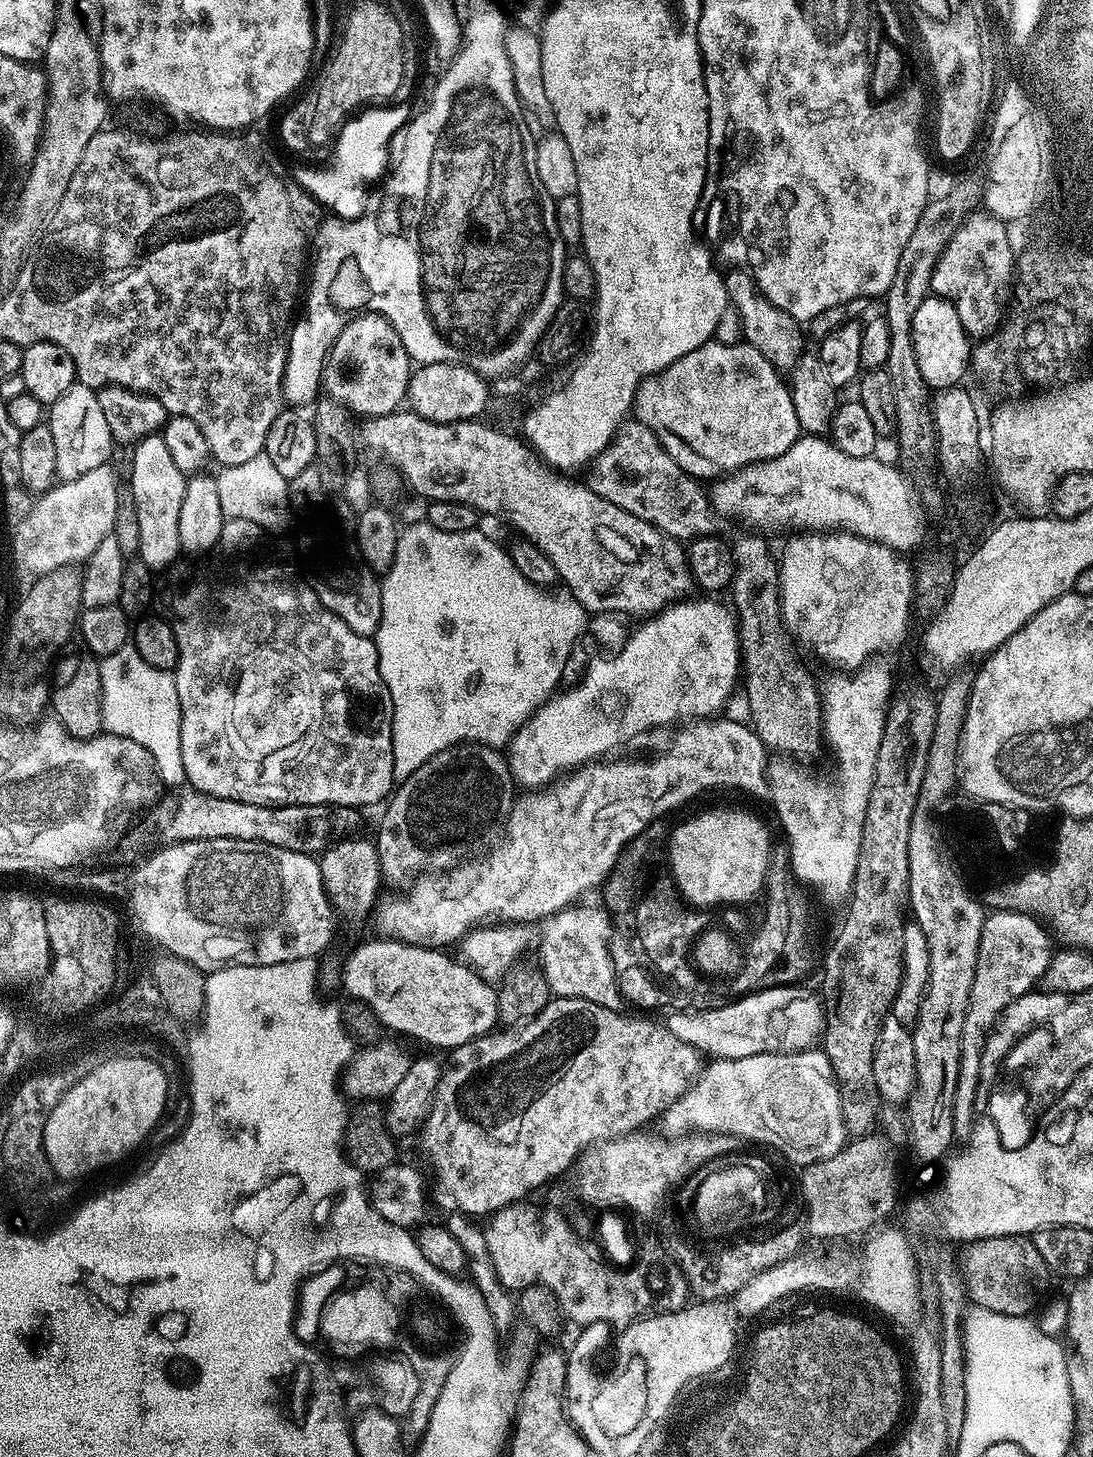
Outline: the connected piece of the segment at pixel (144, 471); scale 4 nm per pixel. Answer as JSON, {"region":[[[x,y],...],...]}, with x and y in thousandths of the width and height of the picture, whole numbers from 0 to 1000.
{"region":[[[149,299],[134,299],[120,308],[121,341],[119,345],[126,353],[126,384],[136,393],[145,394],[167,382],[163,369],[163,355],[167,353],[167,342],[170,342],[170,325],[159,320],[159,314]]]}

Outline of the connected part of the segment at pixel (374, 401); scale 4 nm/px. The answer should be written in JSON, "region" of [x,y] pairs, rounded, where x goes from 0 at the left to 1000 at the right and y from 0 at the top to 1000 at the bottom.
{"region":[[[326,216],[304,235],[296,253],[296,266],[299,271],[315,277],[332,287],[354,286],[371,277],[373,259],[379,255],[378,248],[368,237],[368,232],[353,218],[347,216]]]}

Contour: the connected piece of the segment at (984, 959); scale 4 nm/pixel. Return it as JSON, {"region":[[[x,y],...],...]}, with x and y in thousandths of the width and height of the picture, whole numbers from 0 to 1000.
{"region":[[[916,625],[901,628],[895,649],[893,668],[880,704],[878,734],[876,745],[873,748],[871,768],[876,778],[885,778],[889,776],[891,771],[889,763],[893,760],[893,749],[897,747],[897,738],[898,738],[897,726],[899,724],[902,710],[906,705],[912,702],[919,693],[924,691],[926,687],[930,686],[932,684],[938,684],[940,681],[949,677],[964,653],[964,648],[962,647],[963,648],[963,646],[956,635],[946,629]]]}

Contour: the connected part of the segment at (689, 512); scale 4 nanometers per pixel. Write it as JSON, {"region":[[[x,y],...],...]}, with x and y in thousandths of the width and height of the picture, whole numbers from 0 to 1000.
{"region":[[[572,287],[564,292],[557,304],[541,316],[536,332],[543,339],[562,345],[562,347],[569,347],[569,350],[595,358],[610,368],[629,372],[649,364],[646,338],[622,322],[615,312],[590,291]]]}

